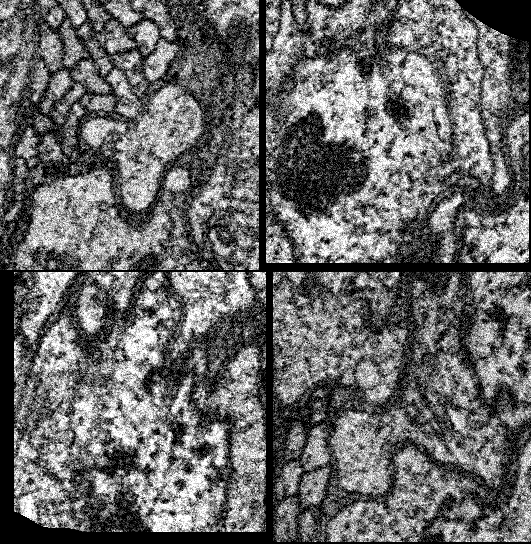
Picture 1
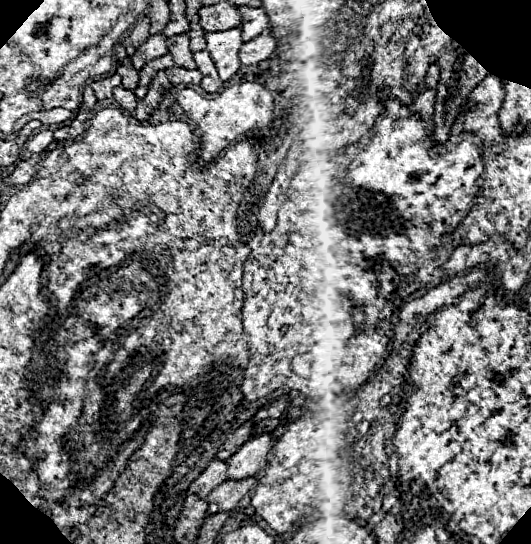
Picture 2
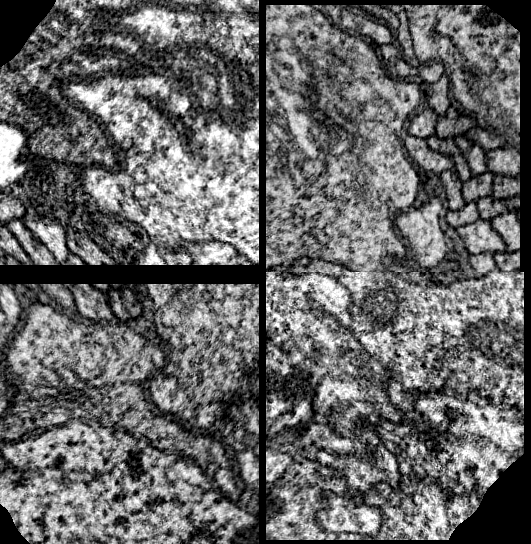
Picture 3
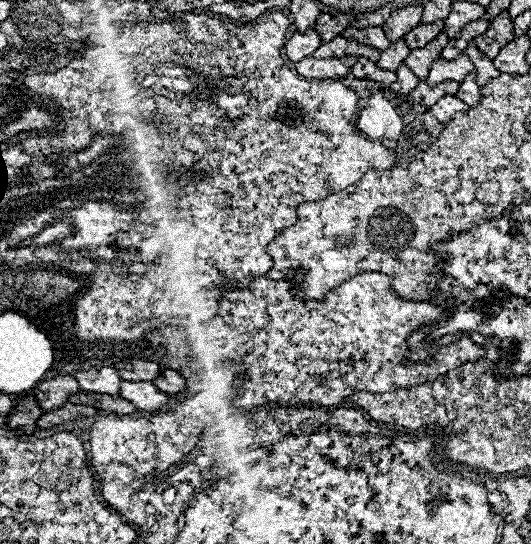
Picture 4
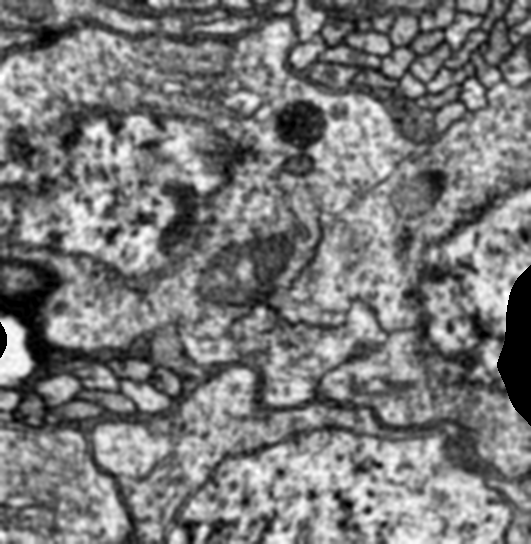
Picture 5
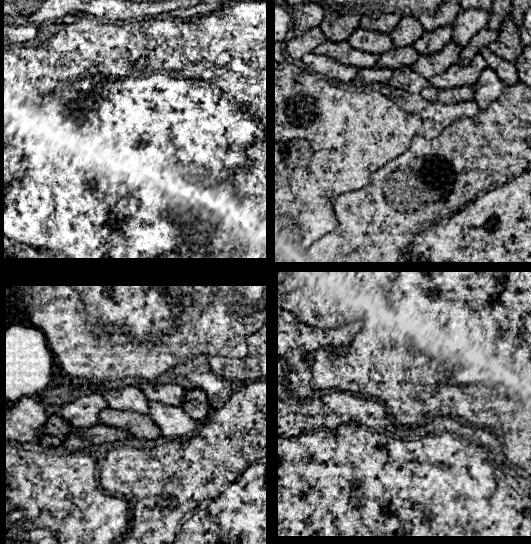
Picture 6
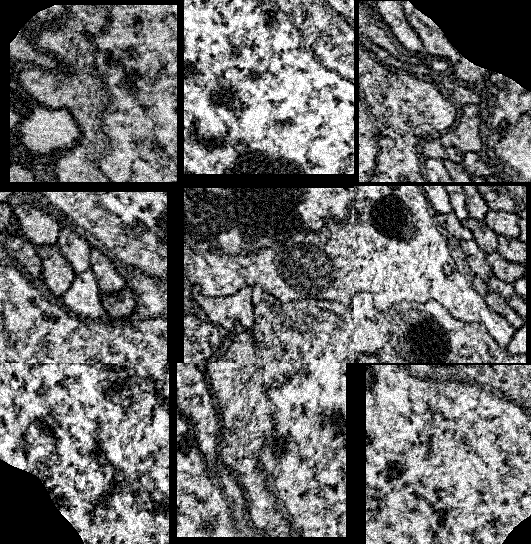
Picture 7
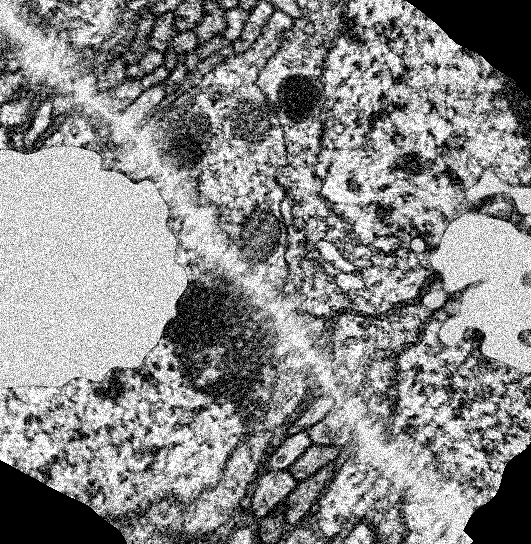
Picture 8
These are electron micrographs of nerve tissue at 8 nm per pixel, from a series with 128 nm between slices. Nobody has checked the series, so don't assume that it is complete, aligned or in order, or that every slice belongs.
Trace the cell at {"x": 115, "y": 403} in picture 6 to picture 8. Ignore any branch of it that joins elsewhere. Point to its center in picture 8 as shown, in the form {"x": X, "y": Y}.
{"x": 293, "y": 446}

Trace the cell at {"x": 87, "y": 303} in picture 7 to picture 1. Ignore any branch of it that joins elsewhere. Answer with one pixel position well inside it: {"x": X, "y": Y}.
{"x": 315, "y": 454}

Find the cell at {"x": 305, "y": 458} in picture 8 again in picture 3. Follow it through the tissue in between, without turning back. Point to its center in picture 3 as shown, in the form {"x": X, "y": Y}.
{"x": 40, "y": 257}

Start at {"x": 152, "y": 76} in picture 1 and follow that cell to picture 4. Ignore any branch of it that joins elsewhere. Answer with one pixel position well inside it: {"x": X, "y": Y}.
{"x": 449, "y": 106}

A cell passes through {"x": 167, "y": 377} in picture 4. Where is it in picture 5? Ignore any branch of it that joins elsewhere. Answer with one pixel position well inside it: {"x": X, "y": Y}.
{"x": 164, "y": 379}

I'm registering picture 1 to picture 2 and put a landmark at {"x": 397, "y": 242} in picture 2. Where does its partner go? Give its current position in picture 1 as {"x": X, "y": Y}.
{"x": 378, "y": 191}

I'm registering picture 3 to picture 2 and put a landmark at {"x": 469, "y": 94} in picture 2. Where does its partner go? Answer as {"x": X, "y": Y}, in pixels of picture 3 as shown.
{"x": 430, "y": 476}

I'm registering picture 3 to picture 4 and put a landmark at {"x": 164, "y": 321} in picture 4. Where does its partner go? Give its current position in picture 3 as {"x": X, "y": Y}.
{"x": 141, "y": 240}

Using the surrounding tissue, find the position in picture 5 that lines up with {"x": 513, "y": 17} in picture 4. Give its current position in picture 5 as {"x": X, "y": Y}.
{"x": 513, "y": 21}

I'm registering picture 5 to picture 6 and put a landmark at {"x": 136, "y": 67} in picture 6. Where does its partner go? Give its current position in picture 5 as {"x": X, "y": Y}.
{"x": 137, "y": 86}

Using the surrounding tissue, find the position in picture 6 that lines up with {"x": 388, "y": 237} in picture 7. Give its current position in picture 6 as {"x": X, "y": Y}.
{"x": 332, "y": 145}

